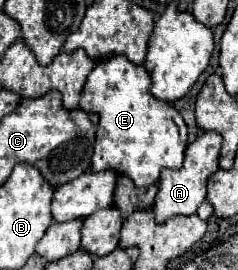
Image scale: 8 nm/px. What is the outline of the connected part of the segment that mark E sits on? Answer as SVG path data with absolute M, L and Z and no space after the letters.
M123 56L103 58L89 74L81 104L87 112L99 114L97 142L91 170L115 170L129 176L135 186L149 186L159 180L161 168L181 168L187 146L187 126L173 104L151 94L151 74L143 64L135 66Z

